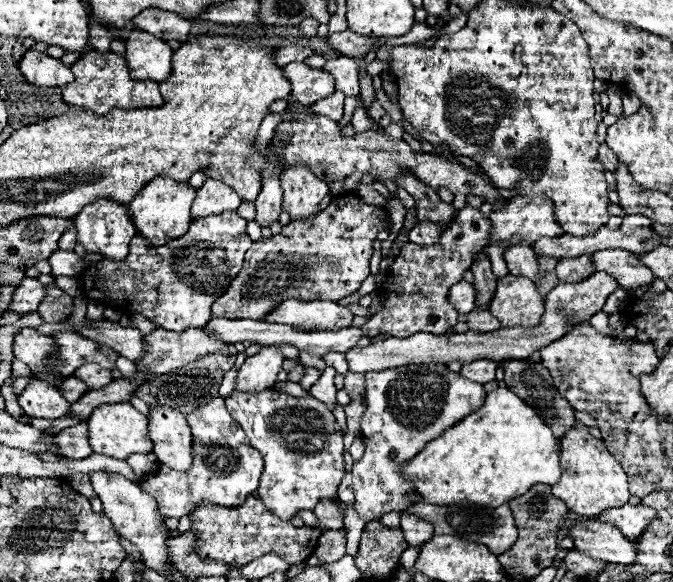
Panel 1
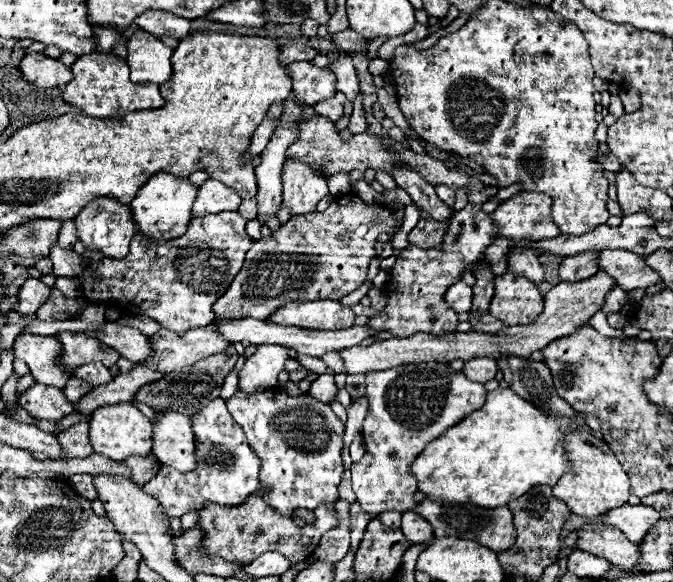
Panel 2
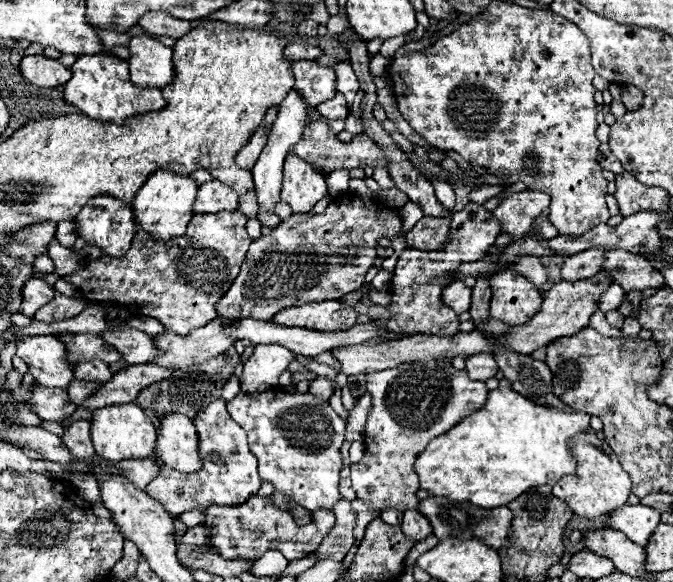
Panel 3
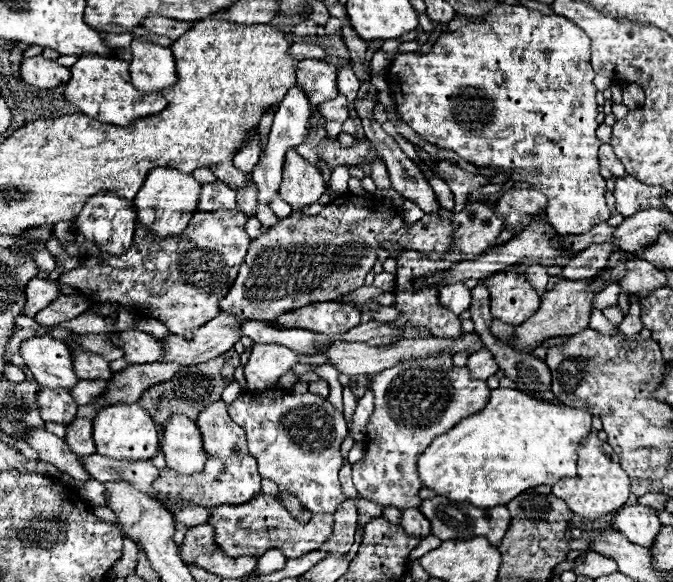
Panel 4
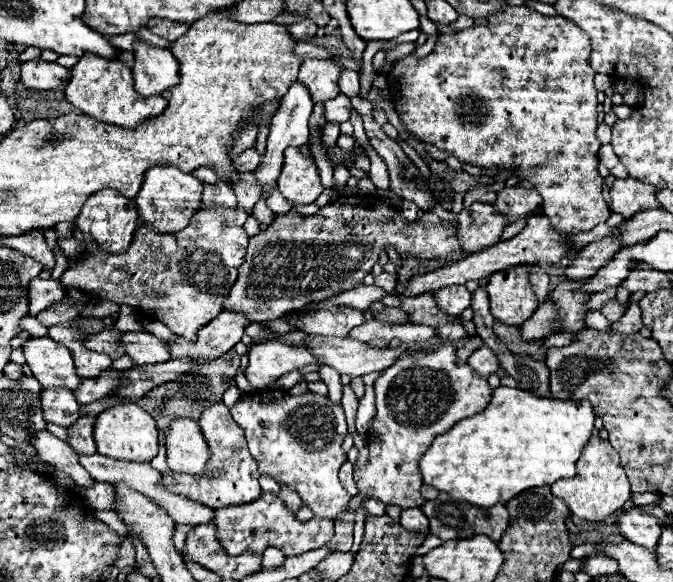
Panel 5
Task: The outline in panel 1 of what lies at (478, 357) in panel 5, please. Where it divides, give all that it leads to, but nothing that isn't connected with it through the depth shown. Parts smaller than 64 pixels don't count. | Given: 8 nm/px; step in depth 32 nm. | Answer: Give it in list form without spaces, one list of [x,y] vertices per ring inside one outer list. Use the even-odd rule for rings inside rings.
[[[474,360],[470,364],[464,364],[460,368],[460,374],[472,382],[478,382],[478,384],[486,384],[490,380],[494,380],[494,374],[496,374],[496,362],[490,362],[490,360]]]

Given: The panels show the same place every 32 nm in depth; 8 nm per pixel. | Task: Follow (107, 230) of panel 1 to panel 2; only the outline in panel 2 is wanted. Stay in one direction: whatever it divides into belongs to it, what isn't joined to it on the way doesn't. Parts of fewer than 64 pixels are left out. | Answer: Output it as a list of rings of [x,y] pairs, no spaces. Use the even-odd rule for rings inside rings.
[[[96,198],[96,200],[92,200],[74,218],[74,222],[76,222],[76,228],[78,228],[78,240],[88,250],[98,250],[104,256],[112,256],[112,258],[118,258],[118,260],[128,254],[130,240],[136,234],[136,224],[132,220],[130,208],[126,204],[122,204],[122,202],[112,200],[112,198]]]

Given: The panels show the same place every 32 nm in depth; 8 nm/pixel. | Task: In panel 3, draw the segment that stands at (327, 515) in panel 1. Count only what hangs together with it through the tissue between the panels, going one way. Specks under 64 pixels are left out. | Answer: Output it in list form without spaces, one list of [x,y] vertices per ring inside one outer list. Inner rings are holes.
[[[250,496],[246,504],[238,506],[208,506],[204,510],[204,524],[210,530],[210,550],[228,560],[256,560],[268,550],[282,552],[288,560],[300,560],[320,546],[322,538],[334,528],[334,512],[314,512],[314,520],[298,526],[288,512],[282,512],[264,496]]]

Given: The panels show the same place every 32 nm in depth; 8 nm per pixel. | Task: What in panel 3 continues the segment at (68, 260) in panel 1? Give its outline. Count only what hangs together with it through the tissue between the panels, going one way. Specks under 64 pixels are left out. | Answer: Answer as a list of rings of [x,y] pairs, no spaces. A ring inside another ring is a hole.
[[[56,240],[48,248],[48,256],[54,260],[54,272],[58,276],[68,276],[68,274],[74,274],[74,272],[82,270],[82,260],[74,260],[72,250],[62,248]]]

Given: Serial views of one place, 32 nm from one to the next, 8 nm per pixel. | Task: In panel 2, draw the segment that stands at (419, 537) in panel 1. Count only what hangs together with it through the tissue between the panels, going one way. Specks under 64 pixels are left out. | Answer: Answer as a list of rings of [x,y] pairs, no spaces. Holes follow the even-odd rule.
[[[414,512],[402,514],[402,532],[412,544],[424,544],[434,536],[434,528]]]

